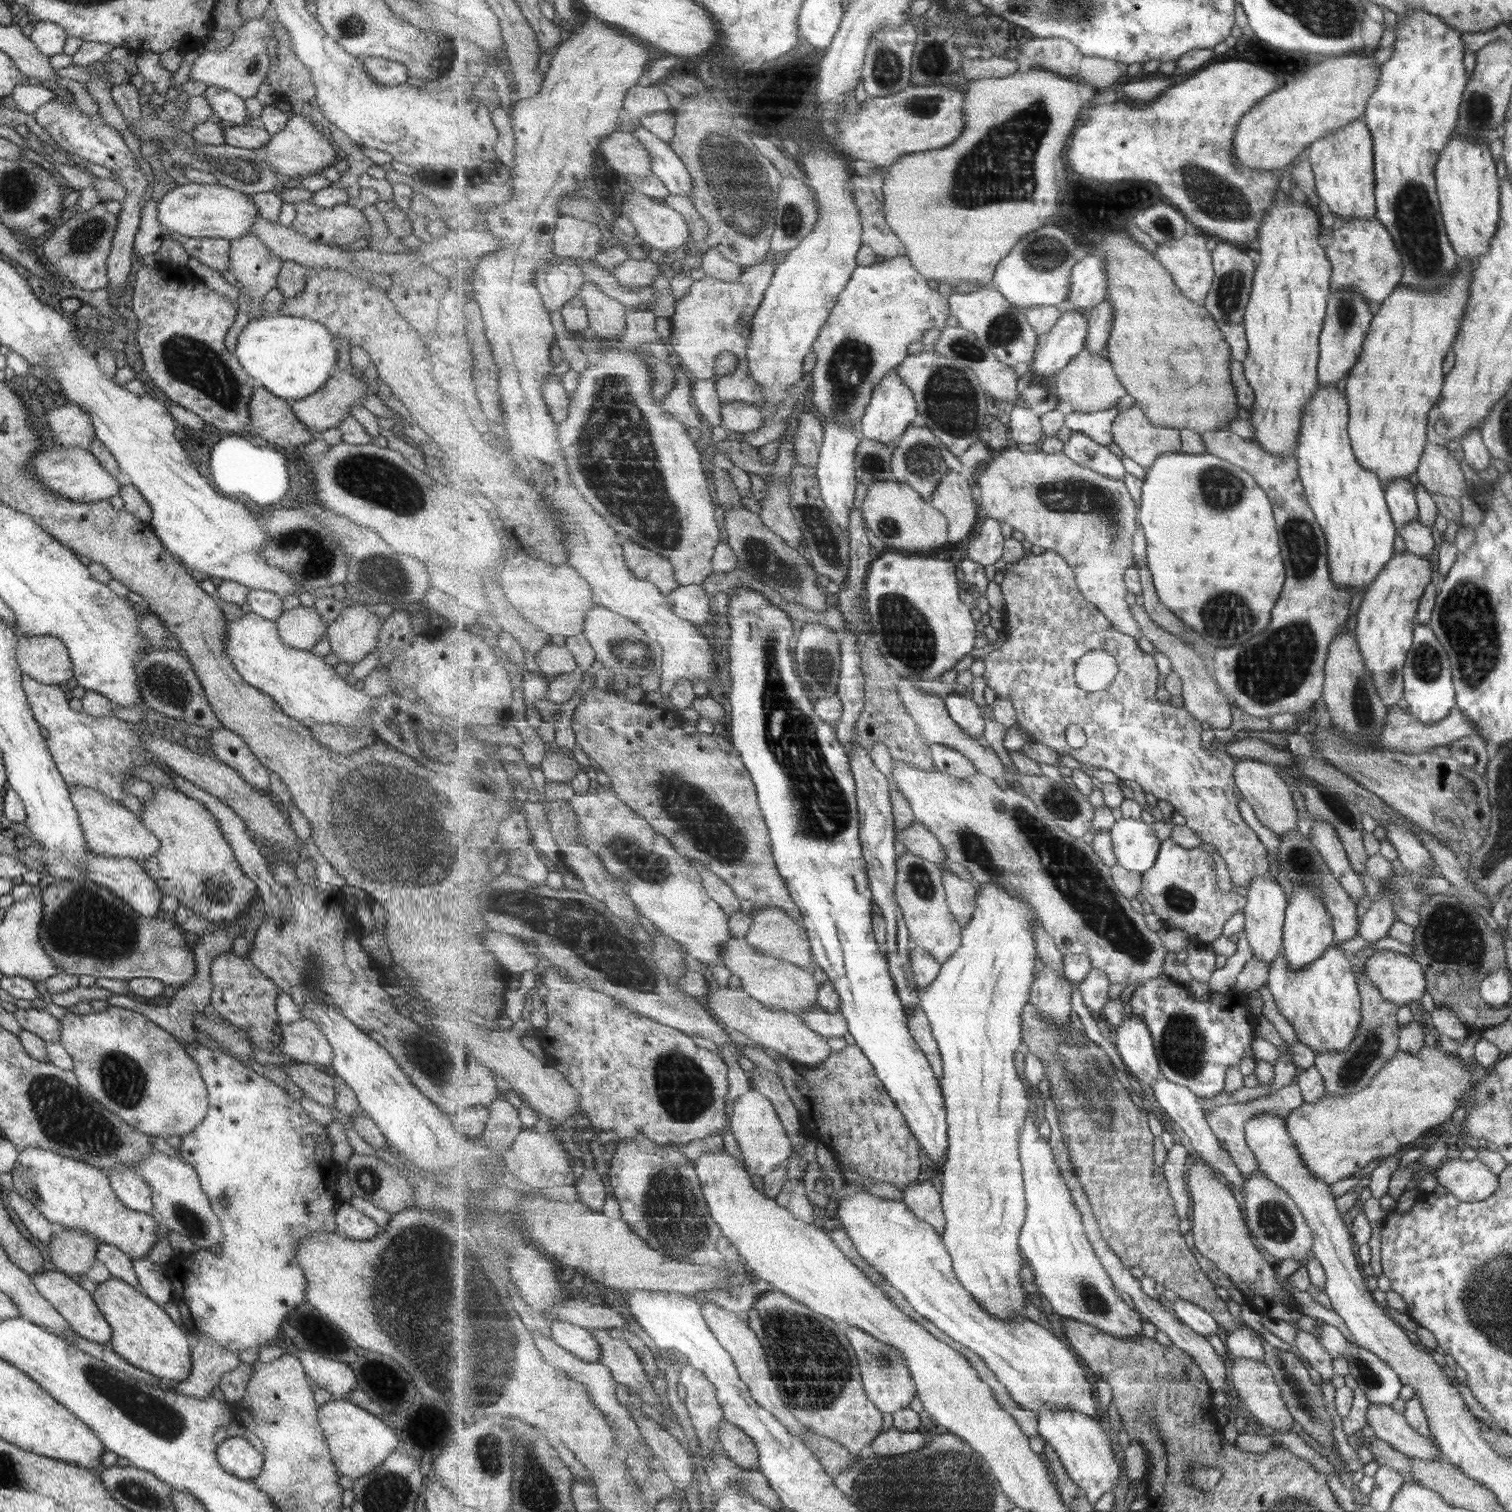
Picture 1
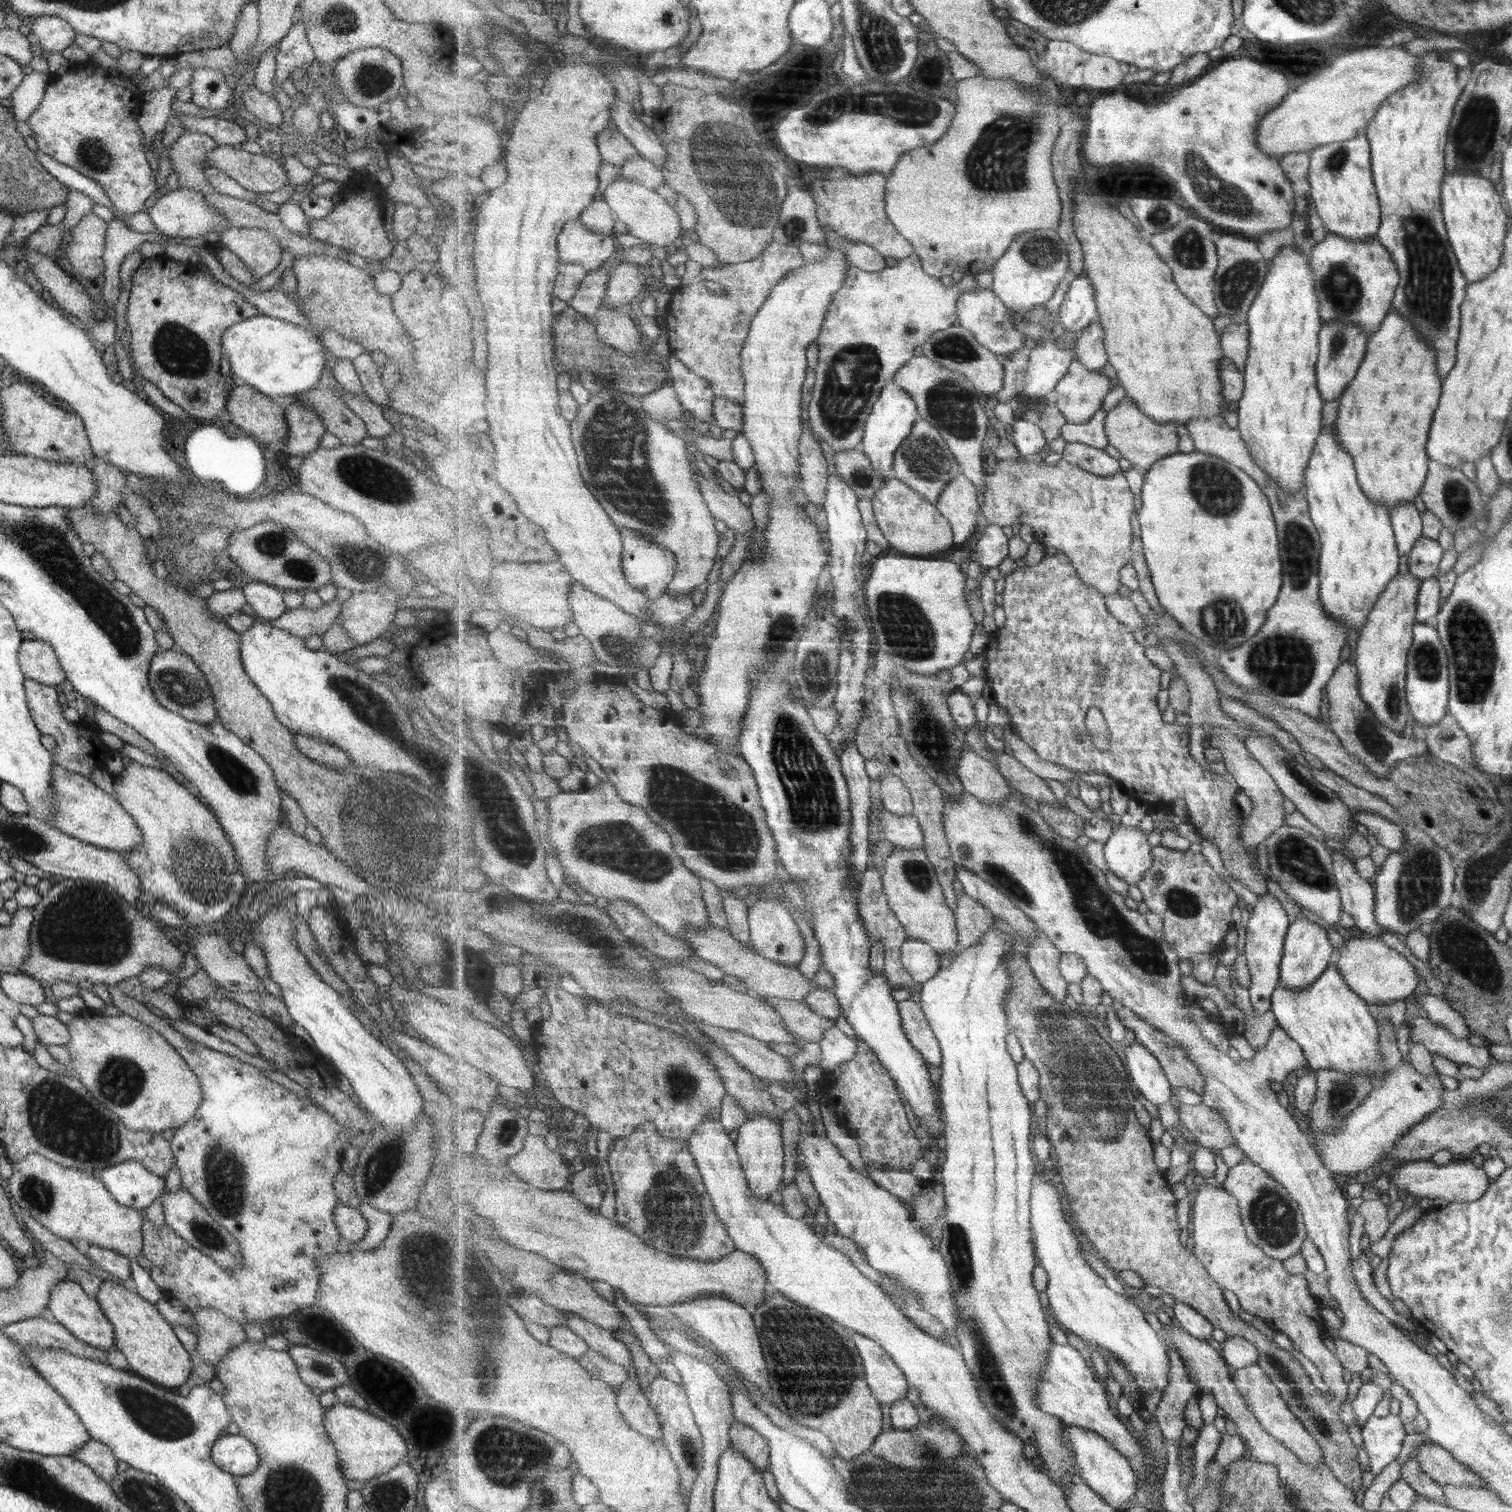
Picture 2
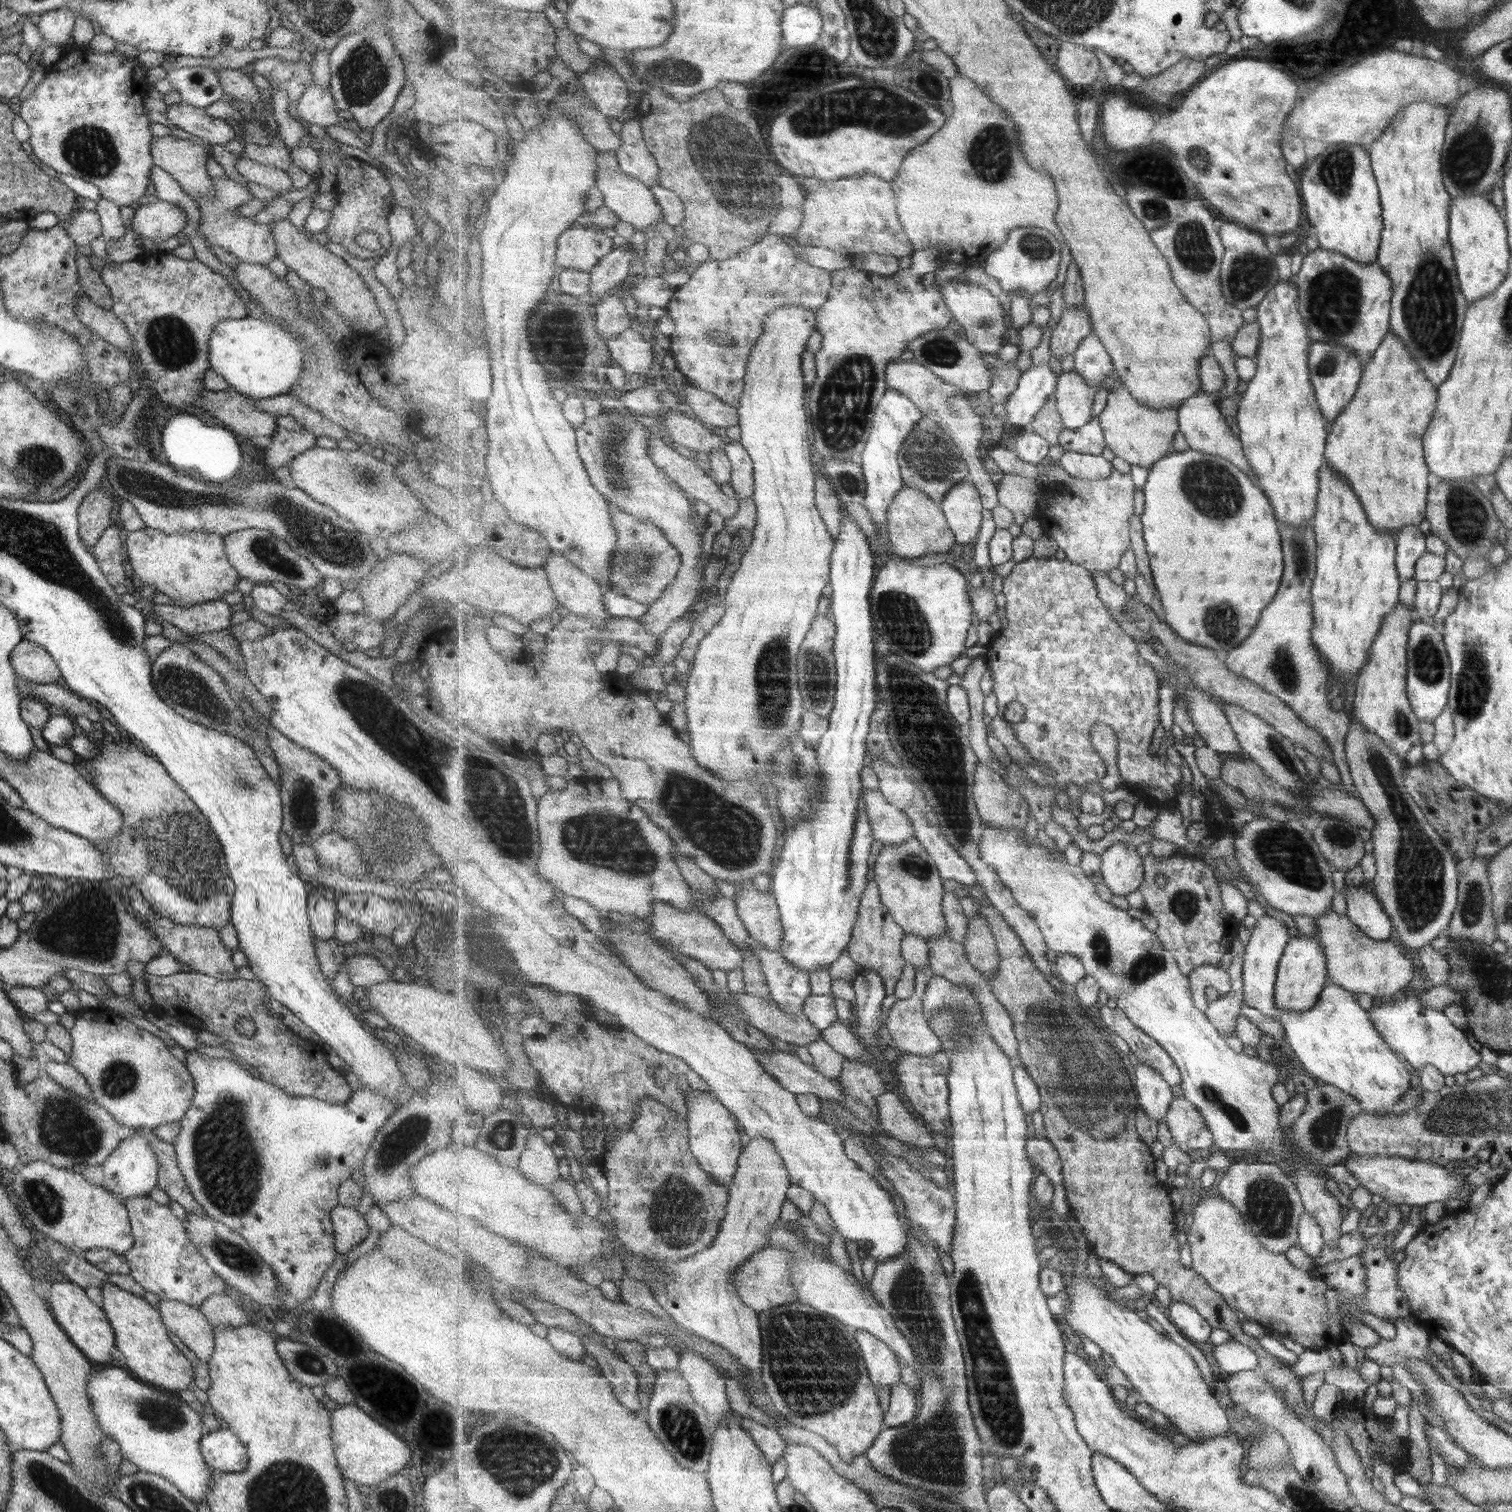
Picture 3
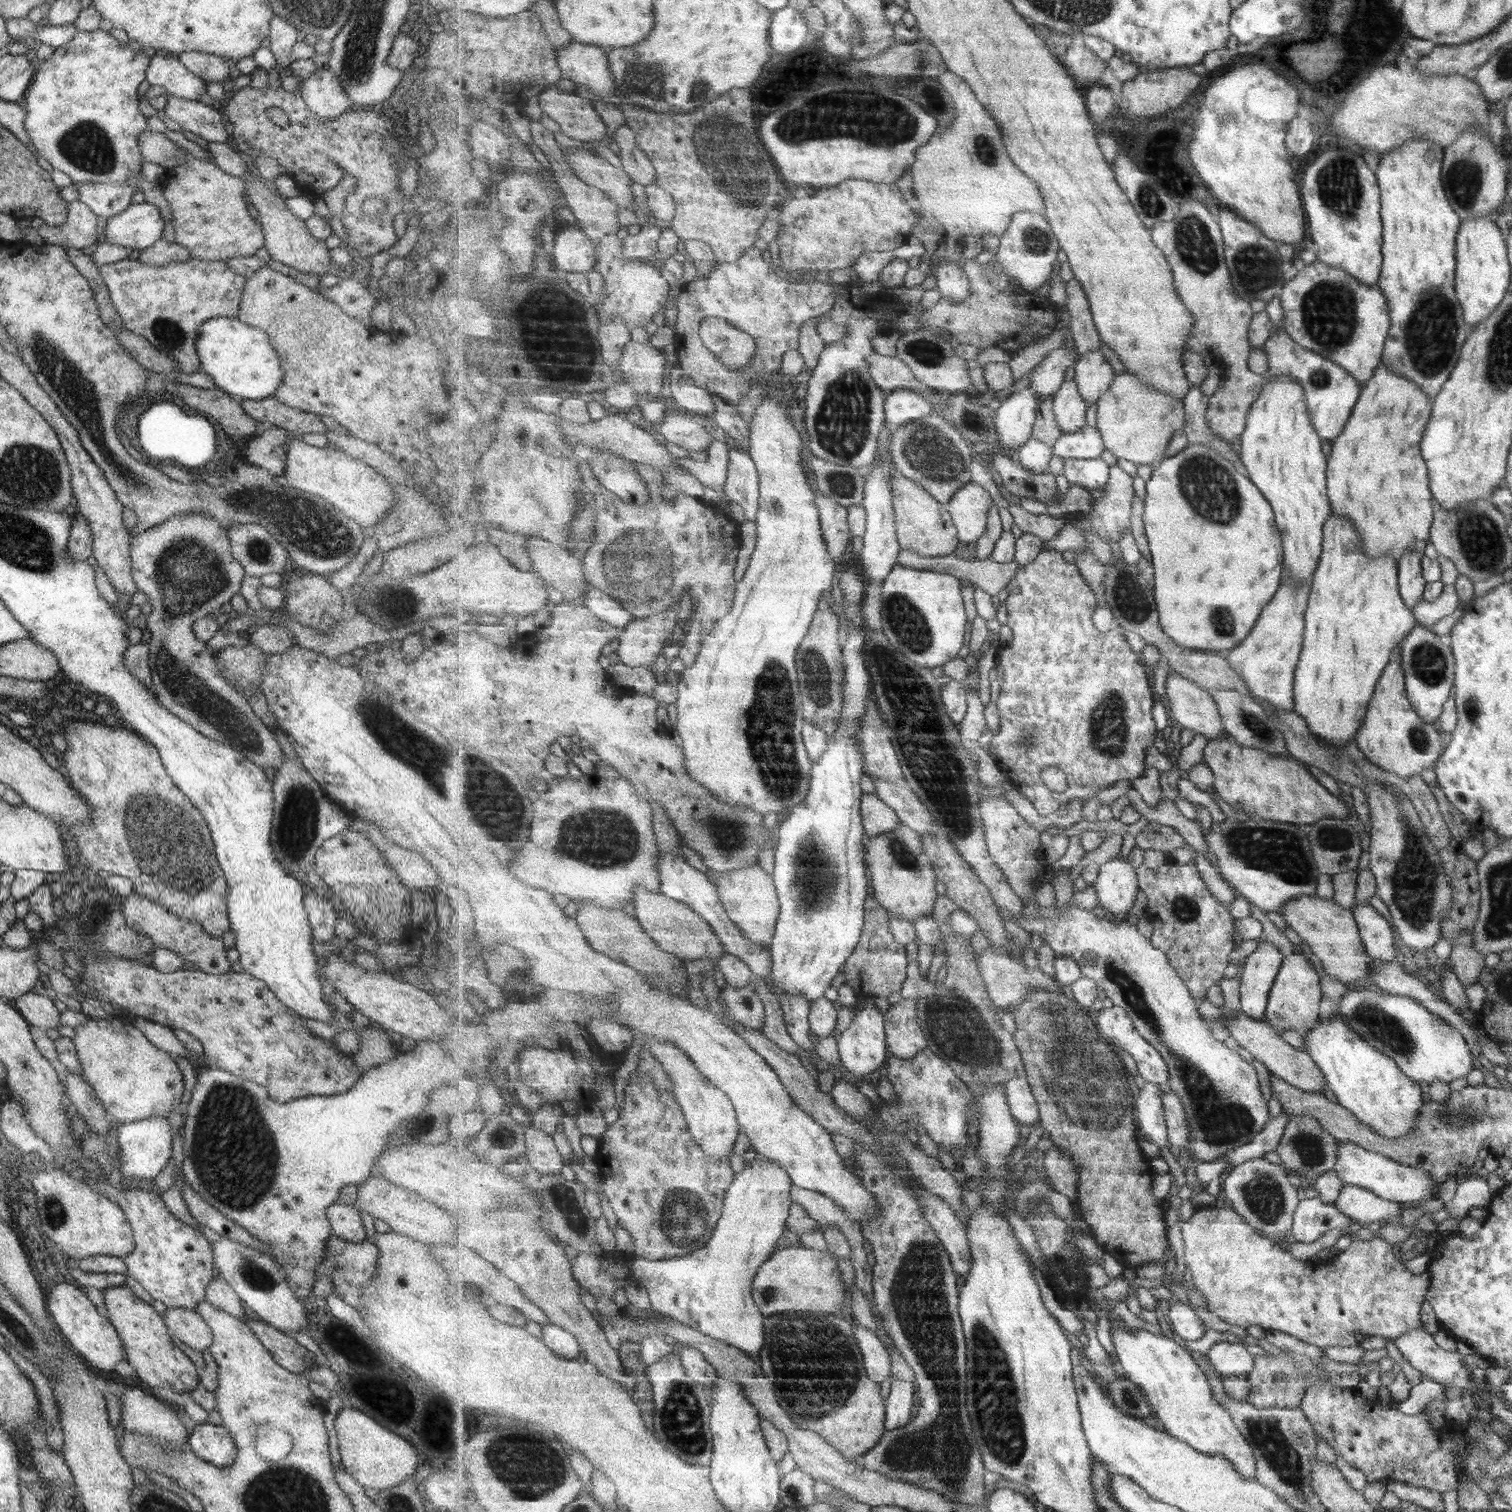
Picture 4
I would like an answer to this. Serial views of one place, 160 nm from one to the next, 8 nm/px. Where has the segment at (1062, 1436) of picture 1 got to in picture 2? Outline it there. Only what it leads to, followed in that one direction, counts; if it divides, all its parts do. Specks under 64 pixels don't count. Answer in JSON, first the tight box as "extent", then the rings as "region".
{"extent":[1064,1424,1139,1510],"region":[[[1064,1424],[1064,1437],[1074,1452],[1073,1466],[1077,1468],[1077,1474],[1088,1482],[1101,1498],[1118,1510],[1124,1504],[1130,1504],[1139,1491],[1137,1476],[1129,1459],[1113,1448],[1106,1438],[1092,1430],[1085,1430],[1080,1426]]]}

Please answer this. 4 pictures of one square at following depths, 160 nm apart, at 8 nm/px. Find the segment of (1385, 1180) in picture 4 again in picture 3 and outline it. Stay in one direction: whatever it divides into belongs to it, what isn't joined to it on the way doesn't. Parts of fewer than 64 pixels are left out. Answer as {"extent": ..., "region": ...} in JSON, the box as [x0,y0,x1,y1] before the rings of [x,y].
{"extent":[1344,1152,1473,1209],"region":[[[1349,1152],[1344,1167],[1358,1180],[1358,1184],[1366,1188],[1371,1194],[1377,1194],[1384,1200],[1384,1204],[1392,1202],[1403,1209],[1417,1206],[1422,1208],[1428,1202],[1444,1202],[1446,1200],[1463,1200],[1467,1202],[1473,1188],[1470,1188],[1464,1177],[1459,1173],[1449,1173],[1442,1166],[1435,1163],[1411,1161],[1403,1157],[1361,1156]]]}

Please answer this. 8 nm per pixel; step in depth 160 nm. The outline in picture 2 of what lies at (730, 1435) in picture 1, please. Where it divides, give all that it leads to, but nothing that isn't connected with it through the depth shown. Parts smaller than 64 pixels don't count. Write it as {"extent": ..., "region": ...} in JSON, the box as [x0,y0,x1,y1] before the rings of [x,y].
{"extent":[730,1421,772,1474],"region":[[[735,1421],[730,1430],[731,1440],[734,1447],[737,1447],[755,1466],[759,1474],[771,1465],[772,1450],[769,1439],[765,1438],[758,1430],[741,1421]]]}

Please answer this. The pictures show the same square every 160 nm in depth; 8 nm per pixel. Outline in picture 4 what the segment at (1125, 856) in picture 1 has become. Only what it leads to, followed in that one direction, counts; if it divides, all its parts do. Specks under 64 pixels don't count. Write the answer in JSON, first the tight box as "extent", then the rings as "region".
{"extent":[1094,854,1140,917],"region":[[[1117,854],[1115,859],[1100,866],[1098,882],[1094,885],[1101,907],[1113,917],[1127,916],[1140,890],[1137,870]]]}

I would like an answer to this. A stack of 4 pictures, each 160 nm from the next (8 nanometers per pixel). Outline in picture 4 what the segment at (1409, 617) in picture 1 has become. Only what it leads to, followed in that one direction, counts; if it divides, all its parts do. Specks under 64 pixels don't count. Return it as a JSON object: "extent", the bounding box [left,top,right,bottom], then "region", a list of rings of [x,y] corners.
{"extent":[1353,642,1446,779],"region":[[[1401,642],[1390,654],[1377,679],[1353,742],[1371,764],[1399,778],[1408,779],[1419,774],[1423,768],[1434,768],[1446,740],[1441,732],[1436,731],[1430,723],[1424,723],[1411,708],[1404,691],[1399,646]]]}

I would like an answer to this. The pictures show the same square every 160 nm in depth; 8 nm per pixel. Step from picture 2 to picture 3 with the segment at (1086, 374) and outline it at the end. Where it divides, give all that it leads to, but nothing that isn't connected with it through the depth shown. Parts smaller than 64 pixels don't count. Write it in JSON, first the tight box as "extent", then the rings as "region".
{"extent":[1056,367,1098,429],"region":[[[1075,367],[1060,374],[1056,398],[1065,429],[1081,429],[1093,420],[1098,392],[1098,387],[1091,387],[1085,383],[1085,379],[1077,373]]]}

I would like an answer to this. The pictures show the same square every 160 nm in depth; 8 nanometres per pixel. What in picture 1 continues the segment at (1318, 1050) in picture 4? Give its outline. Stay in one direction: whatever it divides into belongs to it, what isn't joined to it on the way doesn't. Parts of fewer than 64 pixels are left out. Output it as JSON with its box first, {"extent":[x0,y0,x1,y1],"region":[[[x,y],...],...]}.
{"extent":[1266,944,1361,1054],"region":[[[1332,944],[1308,966],[1292,970],[1282,952],[1280,949],[1278,956],[1267,965],[1266,979],[1278,1013],[1294,1028],[1298,1042],[1308,1046],[1314,1054],[1337,1053],[1347,1048],[1355,1036],[1361,1016],[1350,957]]]}

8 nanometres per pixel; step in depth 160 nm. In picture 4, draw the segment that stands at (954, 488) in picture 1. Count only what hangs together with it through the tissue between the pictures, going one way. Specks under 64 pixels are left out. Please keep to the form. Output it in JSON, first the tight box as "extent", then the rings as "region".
{"extent":[946,481,991,543],"region":[[[973,481],[956,492],[946,507],[952,514],[961,541],[977,543],[984,536],[988,529],[991,506],[991,494]]]}

